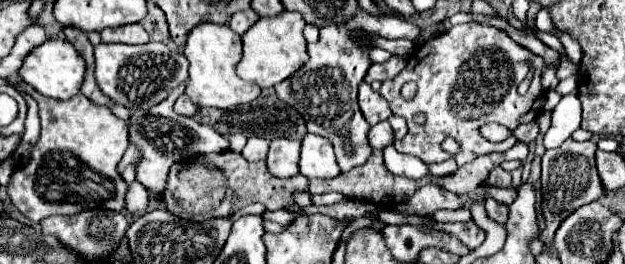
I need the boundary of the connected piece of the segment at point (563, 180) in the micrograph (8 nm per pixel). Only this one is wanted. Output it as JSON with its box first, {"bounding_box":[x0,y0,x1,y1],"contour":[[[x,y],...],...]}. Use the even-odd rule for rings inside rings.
{"bounding_box":[539,139,605,243],"contour":[[[567,139],[561,147],[545,151],[543,163],[541,163],[541,195],[543,195],[541,211],[545,217],[545,227],[539,233],[539,239],[543,243],[551,243],[559,223],[567,215],[571,215],[581,205],[597,201],[603,193],[605,193],[605,187],[595,169],[595,143],[593,141],[577,143],[573,139]]]}

